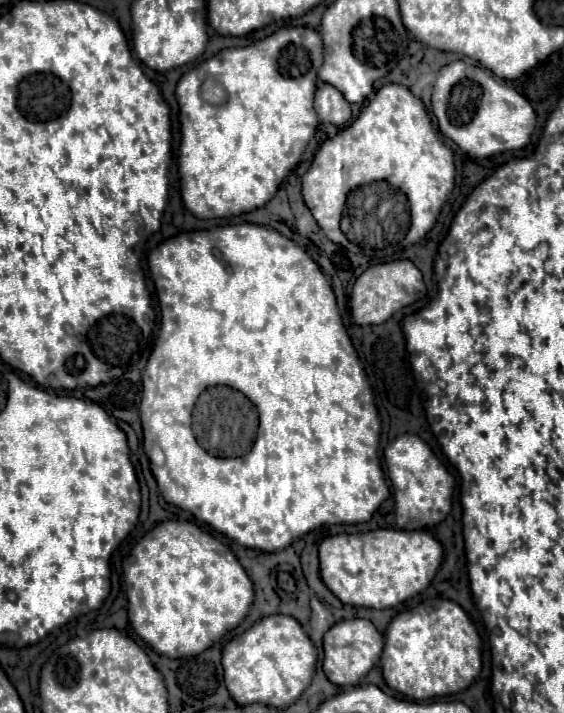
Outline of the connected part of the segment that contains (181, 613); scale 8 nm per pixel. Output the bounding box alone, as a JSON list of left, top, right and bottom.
[122,519,254,657]

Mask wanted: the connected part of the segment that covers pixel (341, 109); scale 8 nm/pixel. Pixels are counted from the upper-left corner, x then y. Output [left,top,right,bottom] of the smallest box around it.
[314,81,352,127]

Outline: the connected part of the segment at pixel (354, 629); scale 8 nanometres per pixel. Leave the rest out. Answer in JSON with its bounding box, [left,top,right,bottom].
[324,619,382,685]

